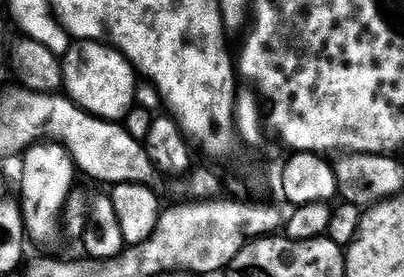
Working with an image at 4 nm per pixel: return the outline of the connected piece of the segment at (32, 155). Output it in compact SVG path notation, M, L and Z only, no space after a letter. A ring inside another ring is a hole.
M33 144L23 151L24 171L20 174L20 195L24 211L24 225L27 233L36 242L48 242L58 234L61 214L73 193L72 181L78 178L78 171L72 157L59 144Z

